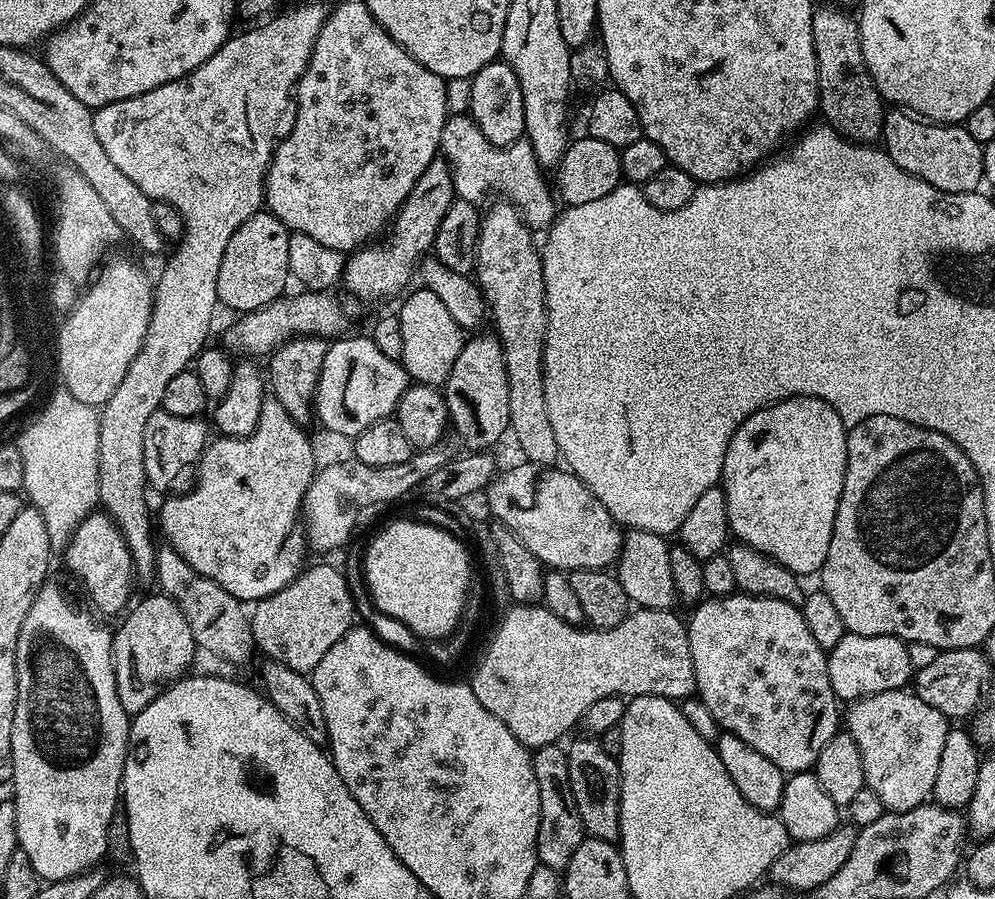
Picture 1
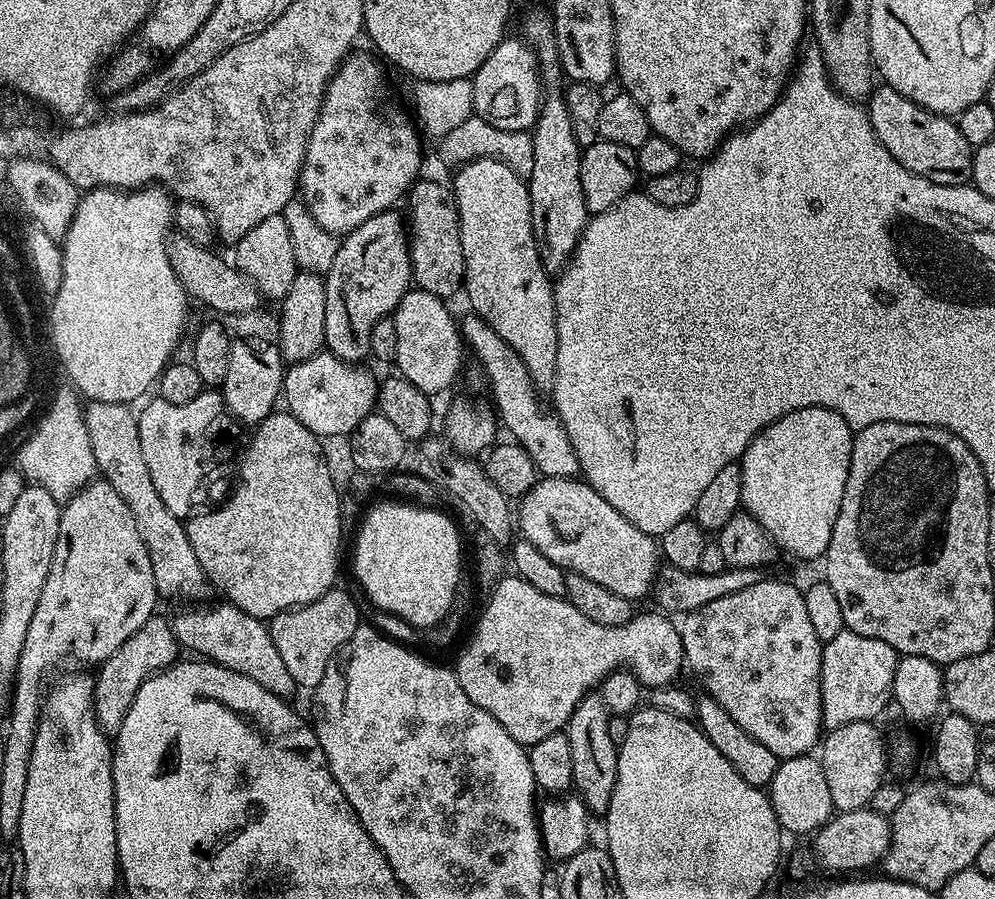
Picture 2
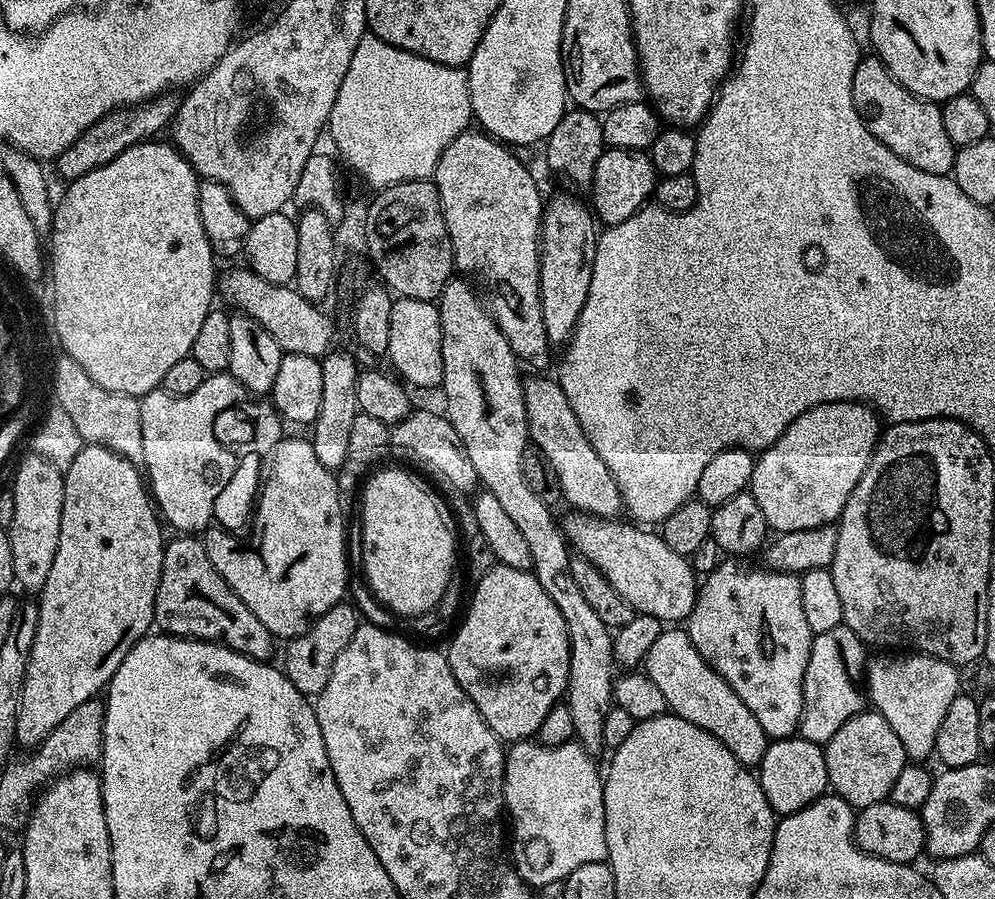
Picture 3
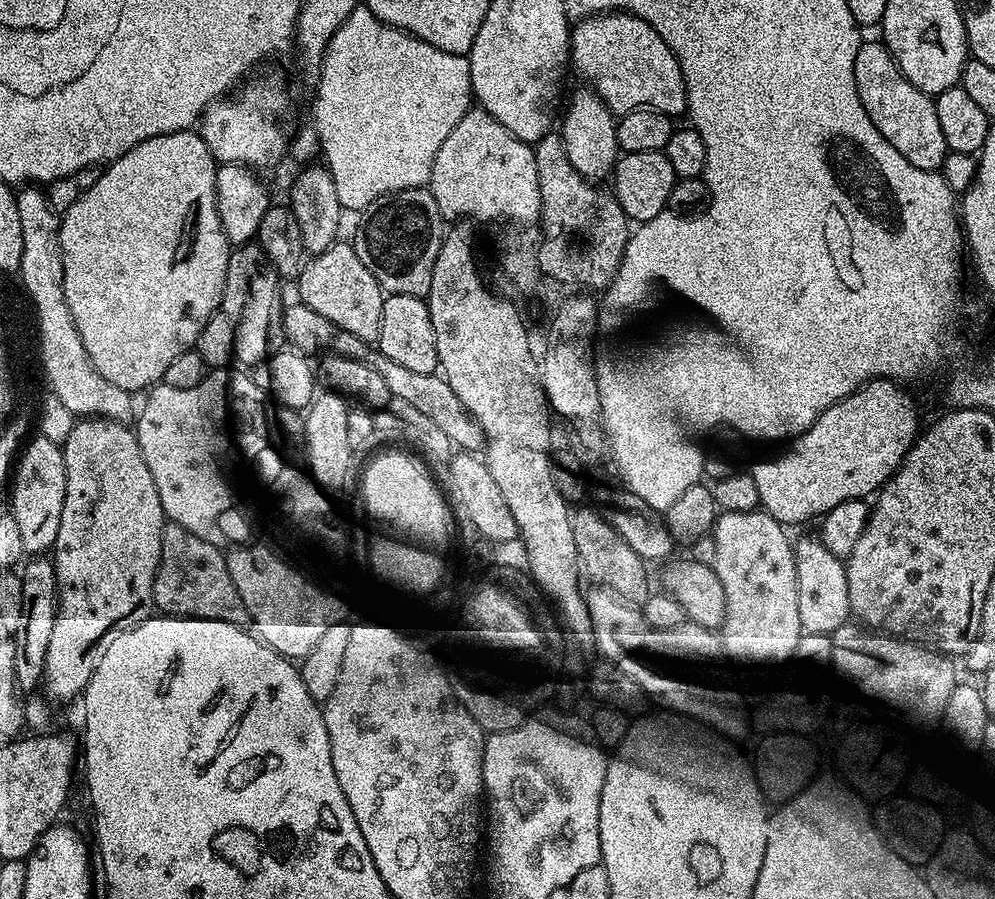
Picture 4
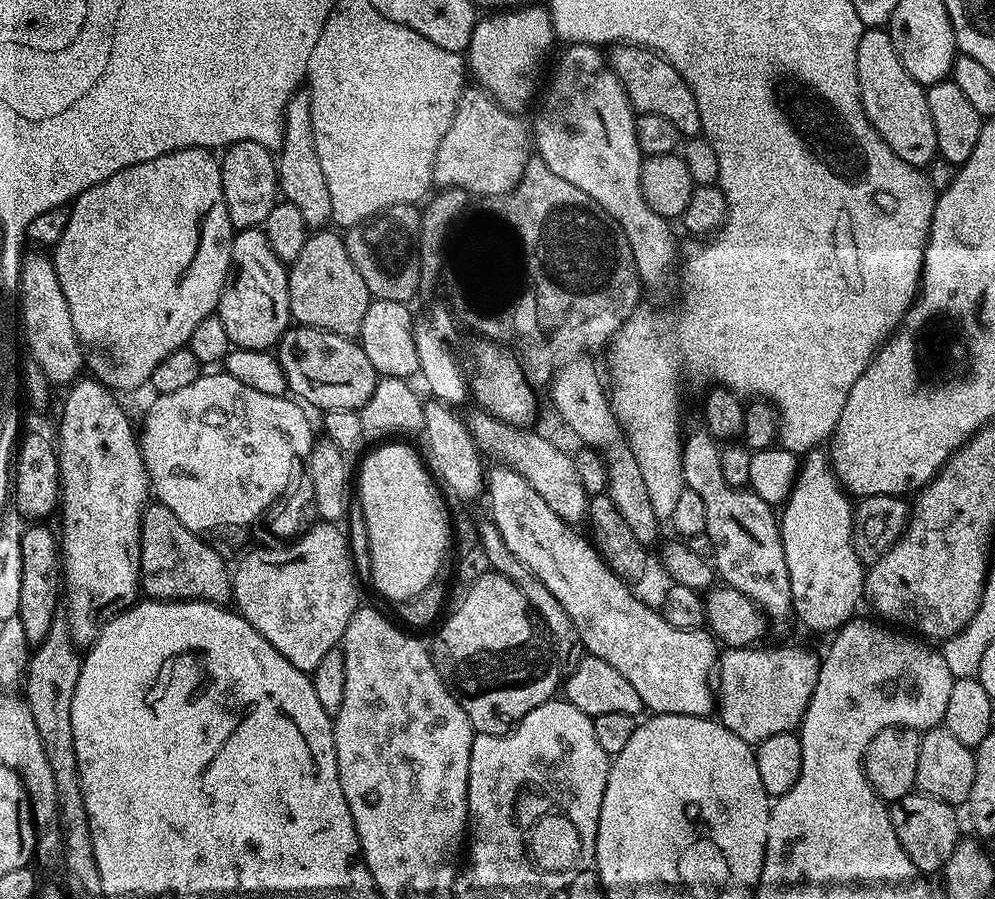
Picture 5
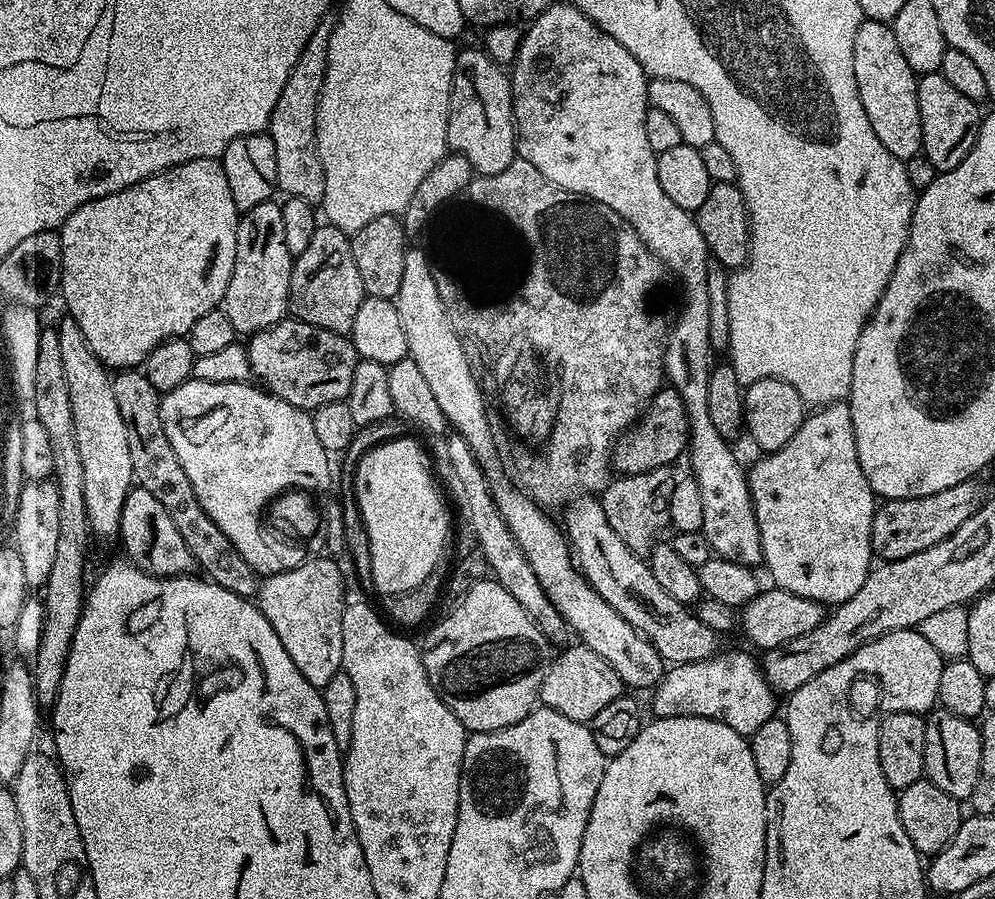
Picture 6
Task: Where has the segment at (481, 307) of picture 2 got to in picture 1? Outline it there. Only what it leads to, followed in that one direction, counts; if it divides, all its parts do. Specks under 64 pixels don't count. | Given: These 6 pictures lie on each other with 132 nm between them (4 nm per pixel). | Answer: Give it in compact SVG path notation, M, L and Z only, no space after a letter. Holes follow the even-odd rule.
M509 202L492 204L480 217L480 237L476 247L474 279L484 293L490 320L496 323L494 335L504 351L506 374L509 378L509 429L518 447L524 451L523 459L530 464L552 466L561 459L558 438L550 426L550 414L546 414L546 390L544 389L544 343L548 329L548 311L544 297L541 249L532 241L534 232L525 224L515 205Z

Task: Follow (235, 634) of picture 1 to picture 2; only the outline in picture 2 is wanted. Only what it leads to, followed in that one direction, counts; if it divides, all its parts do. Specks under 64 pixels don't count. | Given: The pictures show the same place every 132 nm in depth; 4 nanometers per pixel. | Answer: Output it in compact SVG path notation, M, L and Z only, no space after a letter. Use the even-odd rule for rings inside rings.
M97 400L87 401L83 410L86 434L90 434L90 450L94 450L96 471L110 486L114 486L114 490L118 490L118 498L130 506L138 534L142 534L142 542L146 542L146 554L150 554L150 567L154 569L157 593L161 597L181 596L188 600L184 602L199 601L196 600L199 596L210 592L210 584L194 554L194 546L190 546L190 538L184 529L185 521L170 514L158 490L154 490L146 458L142 455L137 413L131 412L133 409L126 404Z

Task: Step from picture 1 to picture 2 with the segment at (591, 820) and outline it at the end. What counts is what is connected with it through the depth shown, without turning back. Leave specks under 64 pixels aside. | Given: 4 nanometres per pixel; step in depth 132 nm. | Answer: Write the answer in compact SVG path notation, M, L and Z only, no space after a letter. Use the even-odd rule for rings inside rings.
M589 694L578 702L574 714L570 714L566 735L570 742L570 755L574 762L572 788L593 817L603 817L614 794L614 782L618 778L618 747L609 737L607 725L610 713L599 694Z

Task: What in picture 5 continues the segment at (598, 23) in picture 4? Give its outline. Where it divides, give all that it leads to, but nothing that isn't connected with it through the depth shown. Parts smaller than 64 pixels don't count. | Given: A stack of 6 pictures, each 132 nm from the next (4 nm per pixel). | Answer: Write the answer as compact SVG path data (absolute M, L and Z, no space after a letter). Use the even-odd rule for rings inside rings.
M616 46L610 52L610 67L622 82L628 101L637 113L670 118L670 122L678 126L681 137L701 135L698 102L690 86L686 86L682 74L678 74L678 70L674 70L664 57L643 46Z

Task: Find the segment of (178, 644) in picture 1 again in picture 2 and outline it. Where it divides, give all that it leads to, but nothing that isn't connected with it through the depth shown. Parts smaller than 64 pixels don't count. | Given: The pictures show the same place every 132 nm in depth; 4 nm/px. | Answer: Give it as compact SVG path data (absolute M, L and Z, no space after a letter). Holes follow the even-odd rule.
M153 614L142 630L134 630L134 634L130 634L130 638L126 638L126 642L122 642L122 646L118 646L118 650L114 650L114 654L110 654L110 658L99 665L97 672L100 673L95 673L92 697L102 731L115 734L120 729L126 718L126 710L130 710L130 702L134 702L134 694L138 694L142 682L177 663L176 652L178 645L171 623L167 619L163 620L160 614Z

